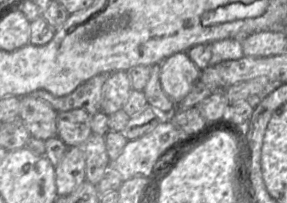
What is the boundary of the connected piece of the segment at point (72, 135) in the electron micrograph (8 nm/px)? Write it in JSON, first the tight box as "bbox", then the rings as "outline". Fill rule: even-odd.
{"bbox":[57,109,92,147],"outline":[[[83,109],[60,112],[57,116],[57,136],[67,147],[83,146],[92,131],[92,115]]]}

